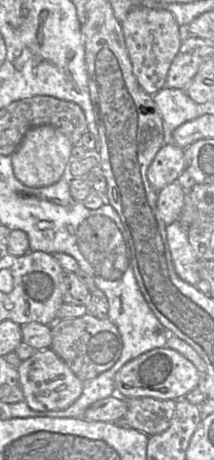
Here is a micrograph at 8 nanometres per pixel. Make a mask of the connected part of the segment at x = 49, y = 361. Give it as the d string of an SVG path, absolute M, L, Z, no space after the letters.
M51 349L36 351L18 368L19 386L30 409L39 412L64 410L75 403L83 390L83 382Z

